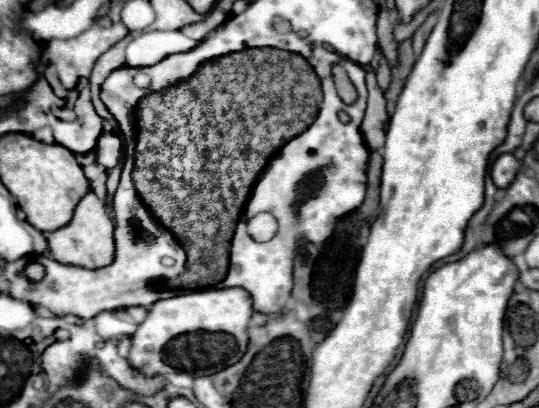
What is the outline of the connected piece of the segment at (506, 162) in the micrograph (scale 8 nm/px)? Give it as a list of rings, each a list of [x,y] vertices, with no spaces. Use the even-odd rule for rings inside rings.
[[[501,154],[491,166],[491,178],[493,178],[495,186],[497,188],[507,188],[515,178],[517,168],[519,168],[519,162],[513,154]]]

